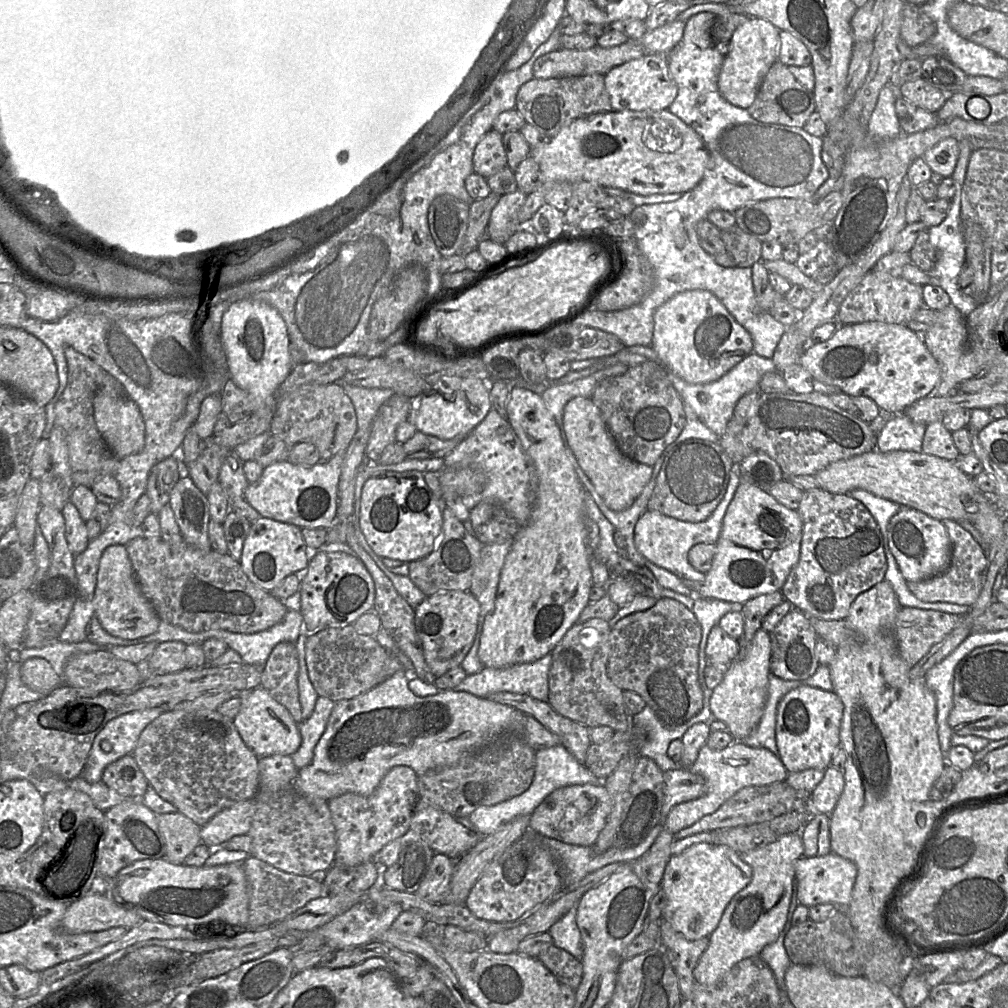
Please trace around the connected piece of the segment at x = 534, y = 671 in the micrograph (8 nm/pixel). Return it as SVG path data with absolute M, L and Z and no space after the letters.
M551 652L529 663L518 663L503 668L482 667L474 674L466 677L454 688L478 697L488 697L491 693L507 691L525 694L538 700L548 700L548 673L552 662Z

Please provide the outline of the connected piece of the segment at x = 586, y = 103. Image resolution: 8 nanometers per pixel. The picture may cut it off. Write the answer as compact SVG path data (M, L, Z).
M602 74L549 79L533 78L519 89L516 109L526 123L552 138L564 126L578 118L613 111L610 96L605 87L605 76Z

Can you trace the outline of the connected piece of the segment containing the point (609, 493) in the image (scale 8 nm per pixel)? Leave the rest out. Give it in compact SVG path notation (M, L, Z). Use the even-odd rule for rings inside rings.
M575 397L571 399L564 407L563 423L570 448L580 467L589 477L605 504L614 511L629 508L650 481L653 468L630 459L620 451L606 427L599 408L593 403L591 397Z

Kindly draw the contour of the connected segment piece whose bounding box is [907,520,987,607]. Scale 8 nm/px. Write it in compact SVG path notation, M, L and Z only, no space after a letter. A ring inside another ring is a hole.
M953 520L942 521L951 541L952 554L948 569L935 577L920 581L908 581L910 592L923 602L946 602L971 607L978 599L984 585L987 558L984 550L973 536Z

